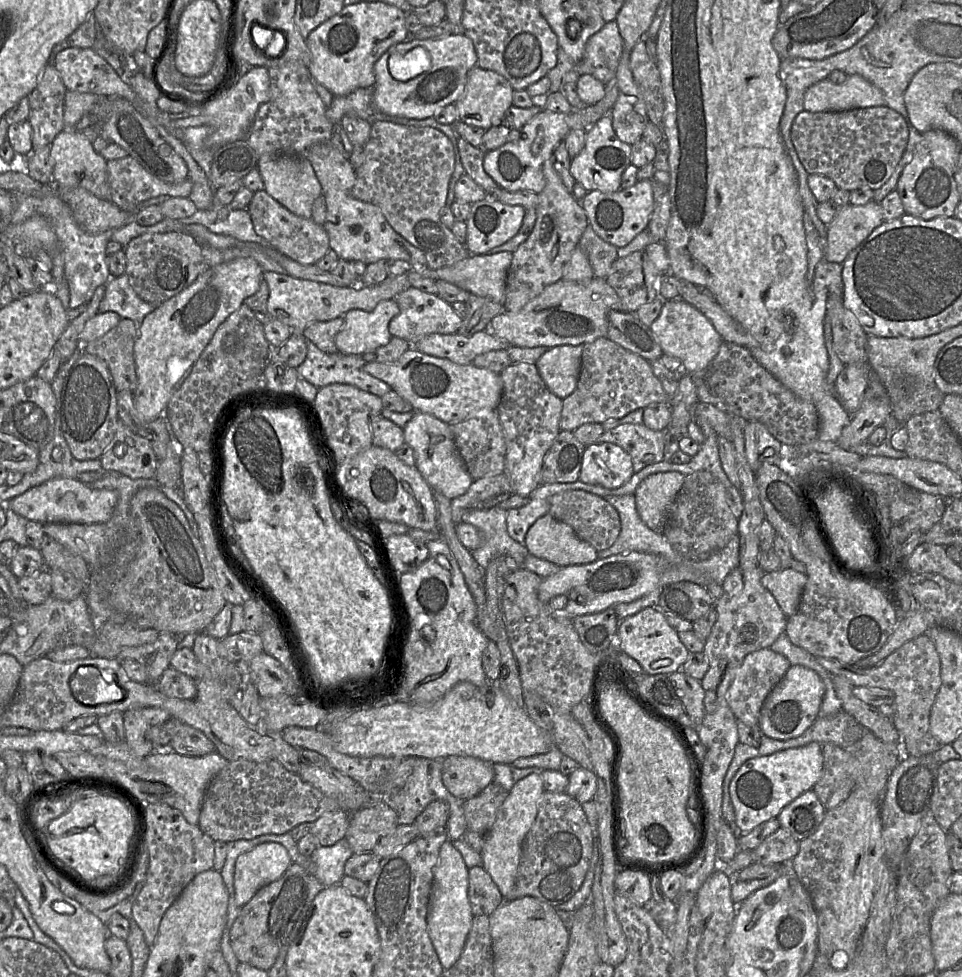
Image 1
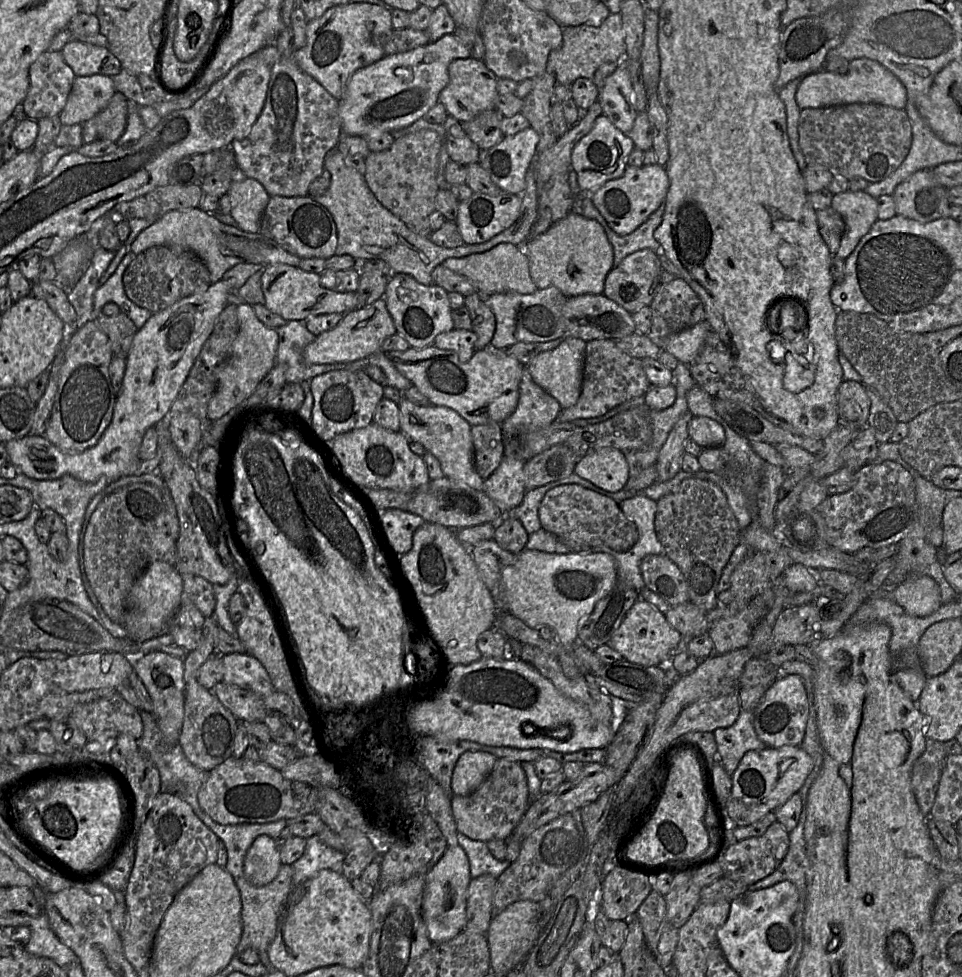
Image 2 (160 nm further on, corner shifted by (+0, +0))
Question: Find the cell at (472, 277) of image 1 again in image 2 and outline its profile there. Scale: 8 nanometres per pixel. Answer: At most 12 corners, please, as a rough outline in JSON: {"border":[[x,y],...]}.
{"border":[[501,243],[441,265],[469,278],[482,296],[532,294],[523,248]]}

